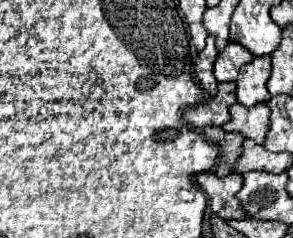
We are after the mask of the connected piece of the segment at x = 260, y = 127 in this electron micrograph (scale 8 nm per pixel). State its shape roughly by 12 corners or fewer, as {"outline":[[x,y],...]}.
{"outline":[[268,106],[230,108],[230,120],[222,126],[264,142],[268,132]]}

